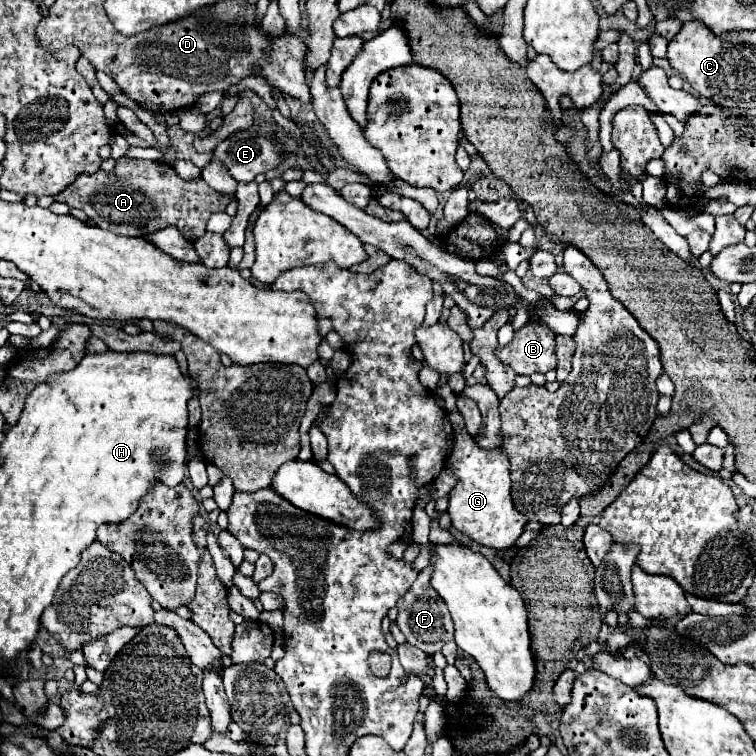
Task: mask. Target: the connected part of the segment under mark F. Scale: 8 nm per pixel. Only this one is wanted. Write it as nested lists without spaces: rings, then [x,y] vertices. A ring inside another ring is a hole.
[[[427,566],[425,570],[421,570],[417,574],[417,580],[411,584],[407,594],[403,594],[403,598],[397,602],[397,608],[399,608],[397,626],[405,634],[409,644],[421,648],[425,654],[431,656],[437,650],[441,650],[445,642],[453,640],[453,622],[451,622],[451,616],[449,616],[445,602],[431,588],[429,578],[431,578],[431,566]]]

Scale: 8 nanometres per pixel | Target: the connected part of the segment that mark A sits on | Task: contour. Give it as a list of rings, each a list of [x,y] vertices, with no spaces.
[[[115,160],[113,172],[79,174],[75,182],[55,196],[57,202],[69,202],[69,208],[83,210],[103,230],[121,236],[149,236],[155,230],[175,226],[187,240],[197,240],[205,234],[205,224],[211,214],[225,212],[233,194],[221,194],[201,180],[183,180],[173,166],[155,160]]]

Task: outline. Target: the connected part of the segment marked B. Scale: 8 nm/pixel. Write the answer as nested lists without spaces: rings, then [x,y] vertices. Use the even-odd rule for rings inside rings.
[[[529,318],[529,322],[515,332],[515,338],[507,346],[495,348],[495,354],[517,374],[545,374],[557,368],[555,332],[539,318]]]

